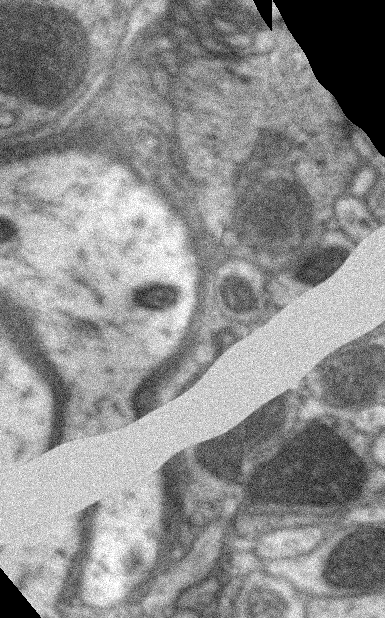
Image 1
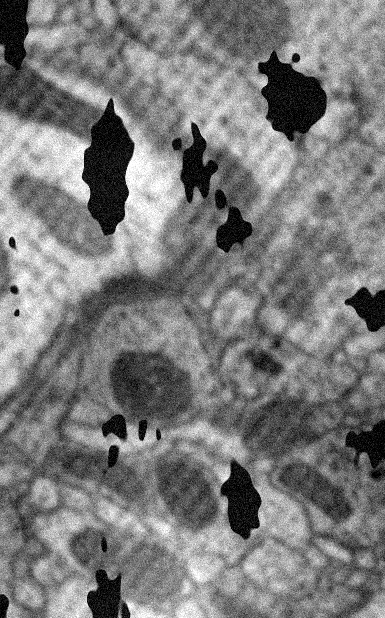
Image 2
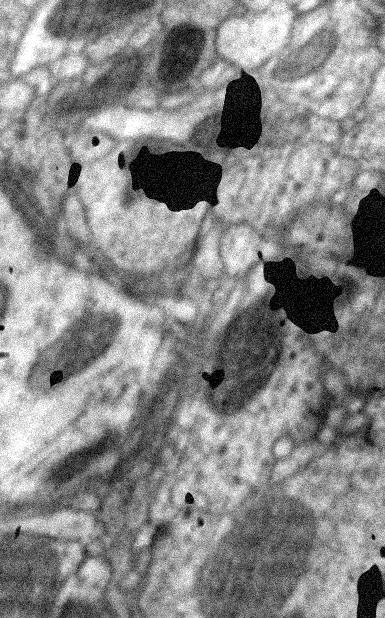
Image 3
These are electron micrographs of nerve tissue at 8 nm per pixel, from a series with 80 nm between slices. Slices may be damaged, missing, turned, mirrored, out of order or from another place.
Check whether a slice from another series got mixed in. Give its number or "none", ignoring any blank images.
none

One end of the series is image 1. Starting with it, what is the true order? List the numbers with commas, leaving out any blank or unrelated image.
1, 2, 3

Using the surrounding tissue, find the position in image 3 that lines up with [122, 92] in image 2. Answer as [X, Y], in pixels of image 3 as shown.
[145, 469]

